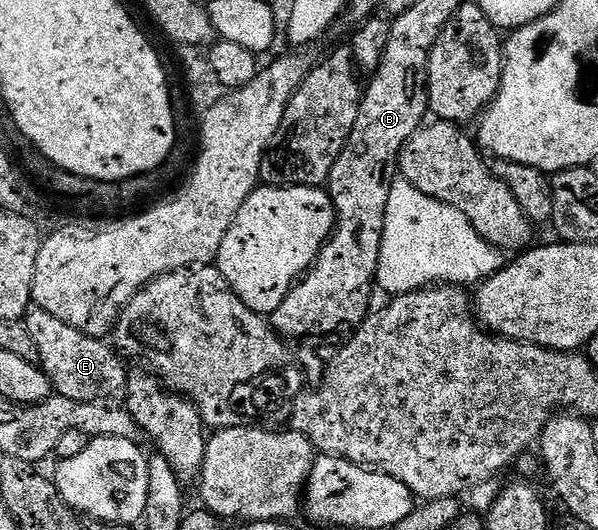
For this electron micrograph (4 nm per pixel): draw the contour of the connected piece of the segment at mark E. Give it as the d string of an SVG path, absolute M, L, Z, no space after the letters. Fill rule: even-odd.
M34 304L24 315L23 321L33 338L36 355L39 354L40 367L58 395L75 400L94 398L98 402L124 397L129 370L123 367L124 359L110 345L106 346L106 341L90 337Z

